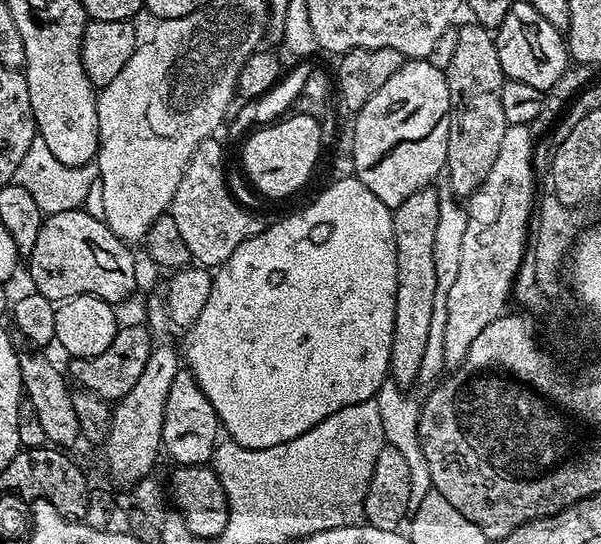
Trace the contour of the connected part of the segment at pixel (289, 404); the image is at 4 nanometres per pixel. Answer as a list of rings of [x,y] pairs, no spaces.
[[[342,178],[331,183],[305,210],[297,214],[288,214],[276,223],[265,225],[262,232],[250,236],[238,248],[234,248],[234,256],[226,260],[215,271],[210,300],[206,300],[206,308],[202,308],[202,316],[187,327],[182,346],[182,358],[187,369],[198,380],[202,392],[206,392],[206,400],[214,404],[214,412],[220,418],[223,433],[231,441],[251,450],[274,448],[278,444],[286,444],[302,432],[317,426],[326,416],[338,412],[347,406],[366,402],[377,397],[380,385],[390,374],[390,344],[394,340],[394,296],[396,295],[396,249],[392,239],[392,210],[370,192],[355,178]]]

